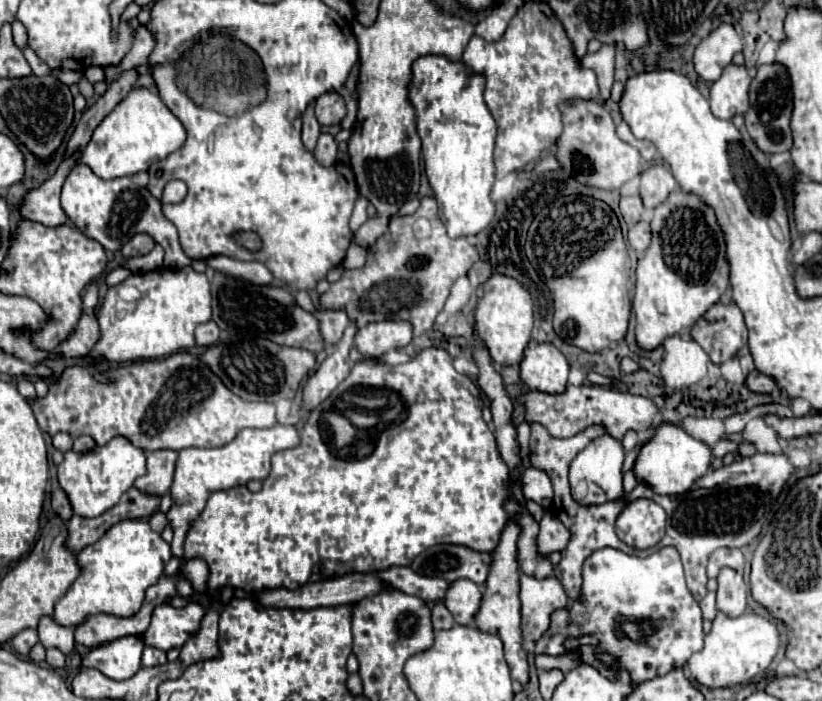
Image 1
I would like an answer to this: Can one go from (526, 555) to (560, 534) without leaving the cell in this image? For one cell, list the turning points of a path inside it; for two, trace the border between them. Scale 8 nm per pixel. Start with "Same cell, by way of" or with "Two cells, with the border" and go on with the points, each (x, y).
Two cells, with the border (539, 522), (540, 529), (537, 537), (538, 550), (542, 554), (549, 556)

